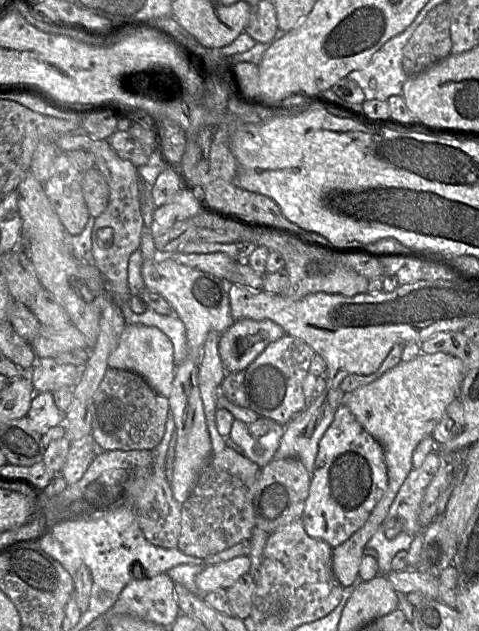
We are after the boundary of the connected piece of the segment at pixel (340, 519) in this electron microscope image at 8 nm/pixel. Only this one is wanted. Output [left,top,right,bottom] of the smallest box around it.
[301,405,387,548]

